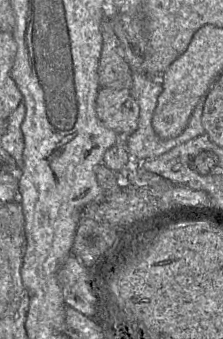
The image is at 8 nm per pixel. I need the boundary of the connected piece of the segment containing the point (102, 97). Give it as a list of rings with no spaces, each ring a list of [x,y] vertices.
[[[100,87],[96,99],[96,115],[100,122],[125,138],[136,131],[139,106],[130,90]]]

